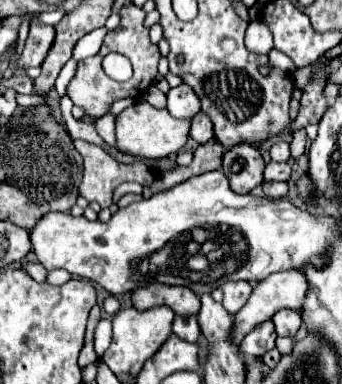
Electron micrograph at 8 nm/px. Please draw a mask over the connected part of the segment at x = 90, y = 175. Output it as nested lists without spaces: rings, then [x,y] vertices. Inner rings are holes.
[[[75,140],[73,144],[75,144],[77,152],[83,156],[83,180],[81,180],[79,192],[81,192],[81,196],[85,200],[89,200],[89,202],[95,200],[103,208],[111,206],[113,192],[121,182],[139,182],[141,186],[149,186],[153,182],[153,178],[155,178],[145,164],[139,164],[139,162],[137,164],[123,164],[123,162],[115,160],[103,146],[89,144],[89,142],[83,142],[83,140]]]

